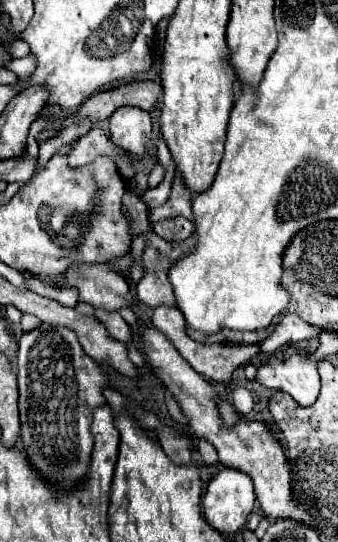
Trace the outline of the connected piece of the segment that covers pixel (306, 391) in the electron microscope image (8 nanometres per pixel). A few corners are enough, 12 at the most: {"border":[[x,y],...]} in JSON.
{"border":[[318,353],[270,359],[256,381],[290,393],[300,407],[320,391]]}

